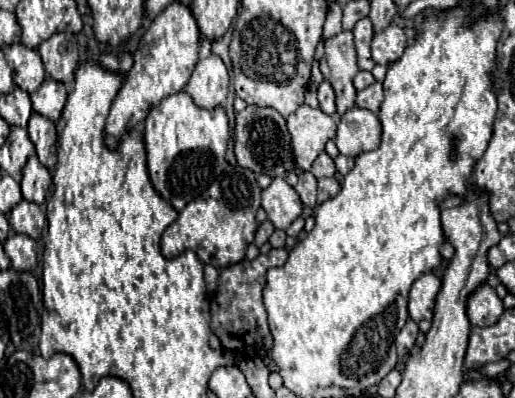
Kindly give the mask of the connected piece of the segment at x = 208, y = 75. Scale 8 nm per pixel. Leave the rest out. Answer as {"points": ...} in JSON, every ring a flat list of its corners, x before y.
{"points":[[210,54,200,60,190,76,186,92,194,98,200,108,216,108,226,100,228,94,228,70,220,56]]}

